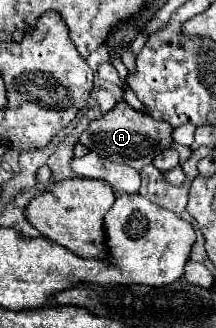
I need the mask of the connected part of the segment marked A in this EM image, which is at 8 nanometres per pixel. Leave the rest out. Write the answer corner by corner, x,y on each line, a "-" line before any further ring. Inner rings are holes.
118,102
110,112
90,122
90,126
80,134
80,144
90,148
92,152
98,152
98,156
106,156
106,160
142,170
142,166
150,164
158,152
174,144
172,130
174,128
170,124
164,124
144,112
138,112
126,102

